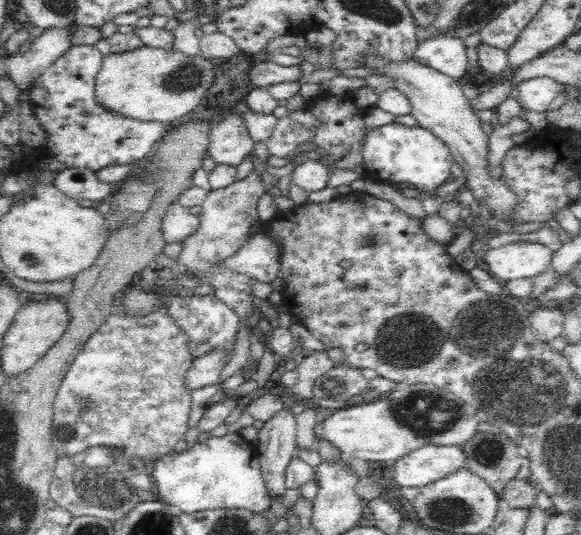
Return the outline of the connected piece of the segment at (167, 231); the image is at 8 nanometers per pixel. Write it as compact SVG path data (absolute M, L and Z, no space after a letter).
M172 200L160 222L160 231L165 244L181 243L198 226L198 217L188 213L179 200Z

